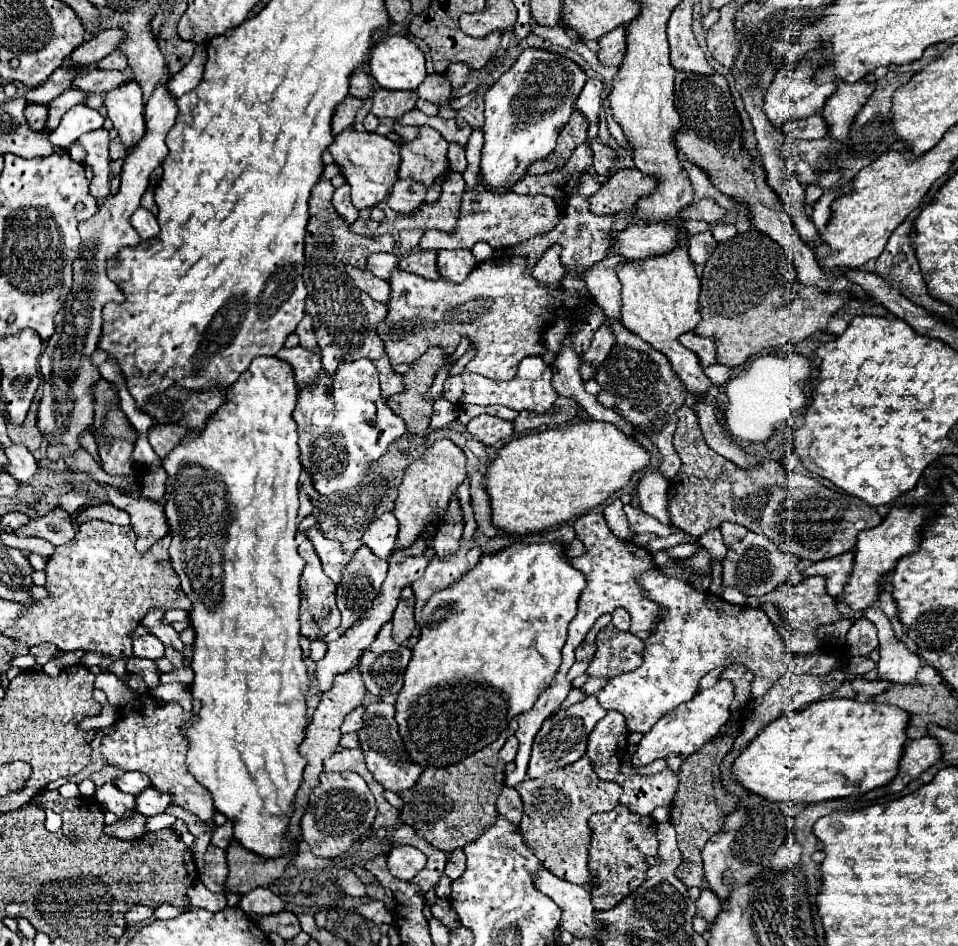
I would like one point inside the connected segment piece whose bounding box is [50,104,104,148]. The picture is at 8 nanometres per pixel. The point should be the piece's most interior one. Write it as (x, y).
(81, 118)

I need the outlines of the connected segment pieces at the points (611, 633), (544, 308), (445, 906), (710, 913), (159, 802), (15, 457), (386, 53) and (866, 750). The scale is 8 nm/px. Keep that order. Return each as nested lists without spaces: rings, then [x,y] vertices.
[[[614,624],[598,632],[596,644],[596,654],[586,670],[590,676],[614,678],[622,672],[636,670],[644,660],[644,642],[632,632],[618,630]]]
[[[498,256],[486,260],[478,264],[462,284],[450,284],[444,282],[444,278],[424,280],[416,274],[394,270],[390,286],[392,294],[388,302],[388,318],[378,328],[378,334],[386,344],[386,354],[392,366],[414,362],[430,346],[442,346],[448,354],[454,354],[460,342],[460,334],[468,334],[470,342],[478,348],[476,356],[468,362],[468,370],[492,380],[508,380],[516,374],[516,366],[524,356],[542,356],[548,352],[544,344],[544,332],[554,324],[554,320],[578,318],[592,300],[584,280],[574,268],[566,270],[556,286],[544,286],[532,274],[528,274],[528,258],[524,256]]]
[[[436,898],[436,902],[432,904],[432,916],[442,920],[450,930],[460,924],[458,916],[454,914],[454,910],[452,910],[452,906],[450,906],[450,902],[446,898]]]
[[[706,884],[700,886],[700,898],[696,900],[696,908],[698,908],[698,914],[704,916],[708,920],[708,924],[718,916],[718,910],[720,910],[720,898],[716,894],[710,892],[710,888],[706,888]]]
[[[146,788],[140,796],[136,796],[136,812],[144,816],[162,814],[172,804],[172,796],[168,792],[158,792],[156,788]]]
[[[14,444],[14,446],[6,448],[6,456],[10,460],[8,474],[12,474],[18,482],[28,482],[30,478],[36,476],[38,462],[36,462],[36,458],[30,454],[30,450],[26,446]]]
[[[388,36],[370,54],[370,74],[386,90],[416,90],[426,78],[424,64],[424,52],[406,36]]]
[[[830,698],[810,704],[806,710],[792,716],[780,716],[770,722],[762,732],[740,752],[732,772],[736,780],[750,792],[760,794],[772,802],[812,804],[834,798],[848,798],[866,794],[878,786],[888,784],[898,772],[902,750],[908,742],[908,714],[906,710],[874,700],[858,702],[854,698]]]

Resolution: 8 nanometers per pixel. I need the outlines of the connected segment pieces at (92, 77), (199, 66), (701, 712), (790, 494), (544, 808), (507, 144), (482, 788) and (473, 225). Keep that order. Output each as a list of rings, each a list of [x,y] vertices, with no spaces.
[[[88,70],[74,80],[74,88],[84,92],[110,92],[130,80],[132,78],[120,70]]]
[[[198,46],[198,48],[196,48],[196,54],[192,56],[192,60],[190,60],[178,74],[174,74],[174,76],[170,78],[170,82],[168,82],[170,92],[172,92],[176,98],[180,98],[182,94],[194,90],[194,88],[200,84],[200,80],[202,80],[204,64],[206,64],[206,50]]]
[[[718,680],[712,688],[700,690],[690,702],[680,704],[676,710],[660,718],[648,734],[638,742],[638,748],[632,756],[634,766],[644,766],[650,764],[656,758],[668,758],[668,754],[680,754],[680,756],[690,756],[696,752],[700,746],[710,742],[718,730],[726,724],[730,718],[730,702],[734,698],[734,684],[726,680]]]
[[[686,404],[678,410],[674,448],[682,460],[682,468],[670,482],[668,508],[672,522],[694,538],[718,528],[722,522],[734,522],[768,536],[784,552],[818,562],[852,550],[858,532],[882,522],[882,516],[870,504],[856,496],[820,486],[818,480],[810,480],[808,488],[792,486],[780,462],[764,460],[754,470],[734,466],[706,444],[698,416]]]
[[[590,758],[566,766],[564,770],[554,770],[542,778],[526,778],[516,786],[524,802],[524,818],[520,822],[526,842],[534,842],[536,856],[544,866],[562,880],[578,884],[592,890],[592,874],[588,870],[588,846],[590,846],[590,826],[588,818],[594,812],[612,810],[618,806],[622,788],[616,782],[604,782],[592,770]]]
[[[526,48],[518,56],[518,60],[512,64],[508,72],[504,72],[492,86],[482,90],[484,94],[484,148],[482,148],[482,164],[480,164],[480,174],[484,180],[494,186],[494,188],[504,188],[516,182],[526,174],[526,168],[530,162],[546,158],[554,146],[560,130],[566,126],[576,98],[580,90],[584,88],[586,82],[586,72],[570,58],[564,58],[556,52],[542,50],[542,48]]]
[[[504,730],[490,746],[466,756],[456,764],[440,768],[426,766],[418,784],[400,792],[400,798],[404,800],[404,808],[400,812],[402,822],[412,826],[420,838],[448,854],[478,840],[482,830],[494,822],[498,790],[504,786],[504,762],[496,756],[508,734],[510,732]]]
[[[476,186],[462,194],[460,216],[458,216],[456,228],[452,232],[426,230],[418,246],[422,250],[440,250],[440,248],[456,250],[456,248],[472,248],[476,242],[484,240],[492,248],[510,248],[536,234],[550,232],[562,218],[564,218],[564,212],[558,208],[554,198],[550,196],[492,192],[484,186]]]

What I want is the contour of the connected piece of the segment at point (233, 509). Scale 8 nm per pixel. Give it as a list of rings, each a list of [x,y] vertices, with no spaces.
[[[258,356],[252,360],[250,368],[240,374],[240,378],[230,386],[228,392],[228,402],[210,418],[206,424],[206,430],[202,432],[188,432],[184,442],[180,442],[164,460],[162,466],[168,472],[166,480],[166,496],[164,496],[164,506],[166,506],[166,516],[170,522],[170,534],[172,534],[172,544],[170,544],[170,558],[174,562],[174,570],[180,576],[182,590],[186,596],[192,600],[192,610],[190,610],[190,622],[196,632],[194,640],[194,656],[192,656],[192,670],[196,674],[192,690],[194,698],[194,718],[184,724],[184,736],[190,740],[190,750],[188,750],[188,768],[196,776],[196,780],[206,786],[212,794],[214,808],[222,812],[226,818],[234,820],[234,836],[240,840],[240,844],[260,856],[282,856],[290,852],[286,848],[286,838],[284,830],[290,822],[292,816],[292,802],[294,794],[302,782],[302,770],[306,766],[304,758],[298,754],[298,746],[304,740],[304,726],[306,726],[306,702],[304,694],[310,686],[308,674],[306,674],[306,664],[302,658],[302,648],[300,648],[300,622],[298,622],[298,608],[300,608],[300,572],[304,566],[304,560],[296,552],[296,528],[299,525],[299,519],[296,518],[296,512],[299,509],[299,478],[302,472],[300,464],[300,448],[298,448],[298,432],[296,432],[296,422],[292,418],[292,412],[298,402],[298,386],[294,382],[294,370],[290,368],[288,362],[276,358],[276,356]]]

